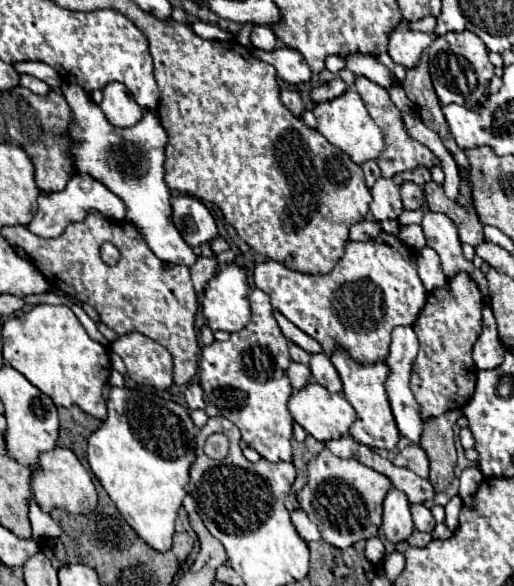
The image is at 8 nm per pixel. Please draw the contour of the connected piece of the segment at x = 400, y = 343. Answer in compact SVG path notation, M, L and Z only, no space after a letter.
M396 326L392 330L392 346L390 346L390 354L388 354L388 360L386 360L386 366L390 370L388 380L386 380L386 394L388 394L388 400L390 400L390 408L392 408L396 426L400 430L400 436L408 438L414 444L420 442L422 424L424 424L422 418L420 418L420 406L414 400L414 394L410 390L410 370L412 370L412 364L416 360L416 354L418 354L418 338L416 338L412 326Z

